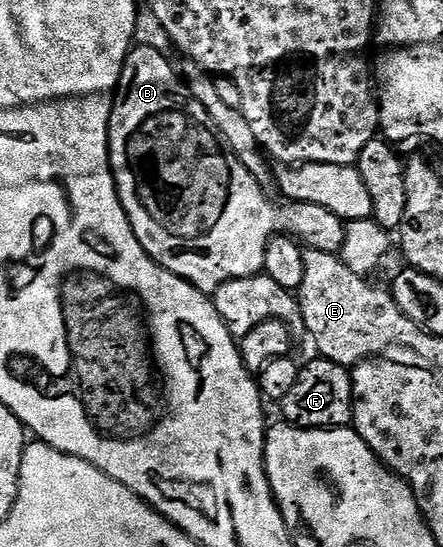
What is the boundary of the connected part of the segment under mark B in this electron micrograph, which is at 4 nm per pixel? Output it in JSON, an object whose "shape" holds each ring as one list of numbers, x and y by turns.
{"shape":[[132,47,127,60,123,64,123,73,119,79,119,85,115,88,115,95,111,102,111,121,107,127,107,150,111,158,111,173,115,175,115,188,119,191,119,201,125,210,125,214,131,223,133,234,137,242,145,250,145,254,154,264,159,264,165,270,169,270,173,275,180,276,185,282,189,282,198,292,213,294,219,287,230,280,244,280,250,276,258,276,263,272,265,262,265,250,273,237,286,234,299,241,300,245,319,250,321,252,342,253,345,242,345,224,339,219,337,214,325,210,323,206,313,206,312,204,295,204,287,206,291,208,277,208,267,201,268,193,241,166,241,162,227,149,227,145,219,139,218,132,210,125,209,114,201,105,197,104,191,93,187,91,180,73,175,72,175,68,158,52,155,48]]}

